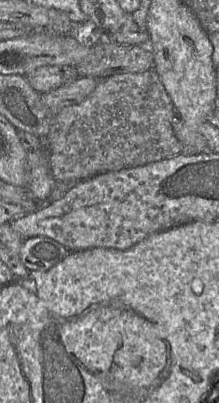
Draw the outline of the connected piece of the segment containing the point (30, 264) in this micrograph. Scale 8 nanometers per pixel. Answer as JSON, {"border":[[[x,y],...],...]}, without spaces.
{"border":[[[46,236],[26,238],[20,248],[21,261],[29,271],[47,271],[69,253],[65,246]]]}

